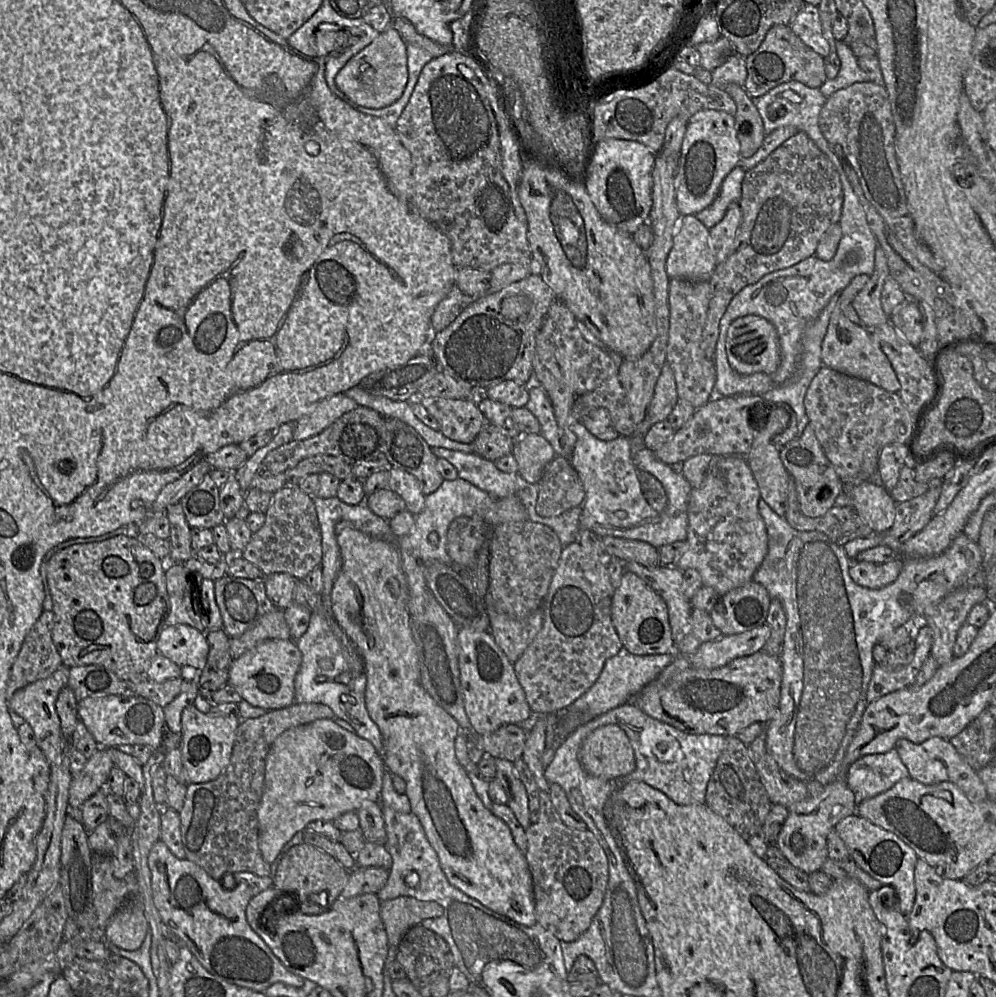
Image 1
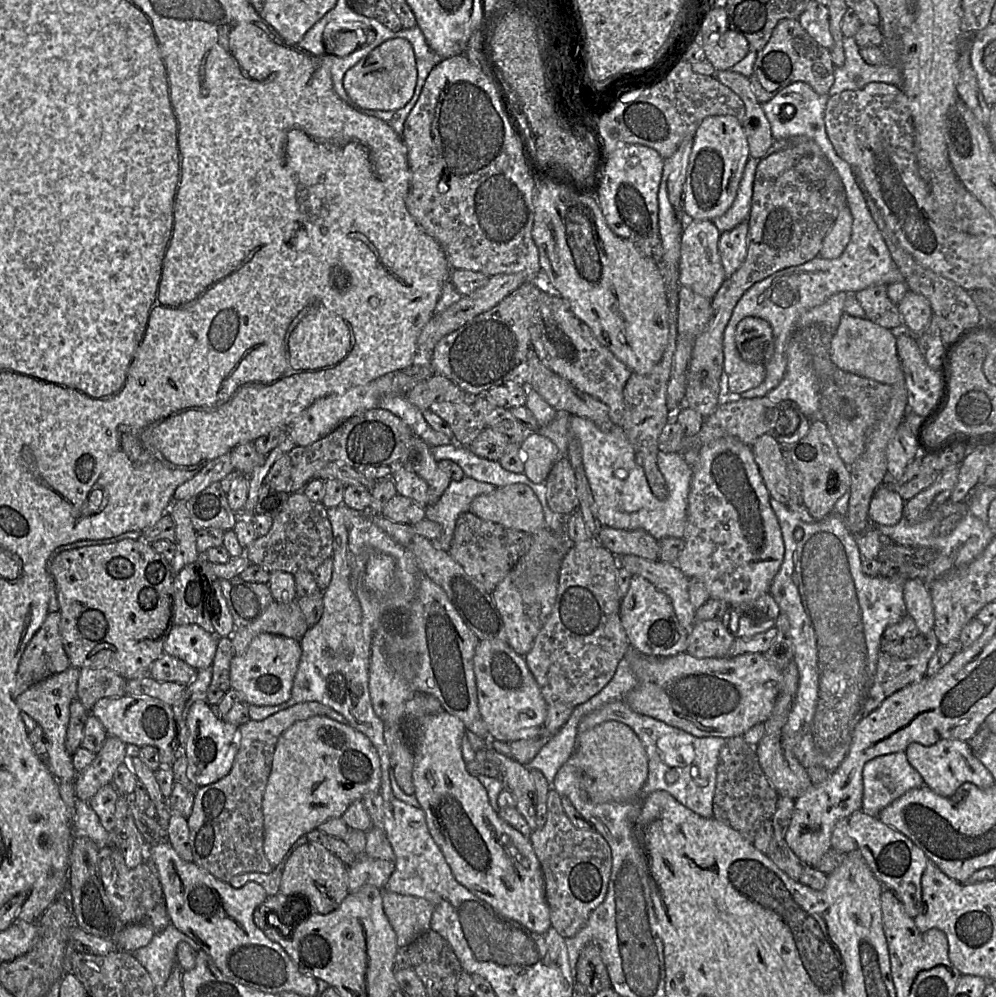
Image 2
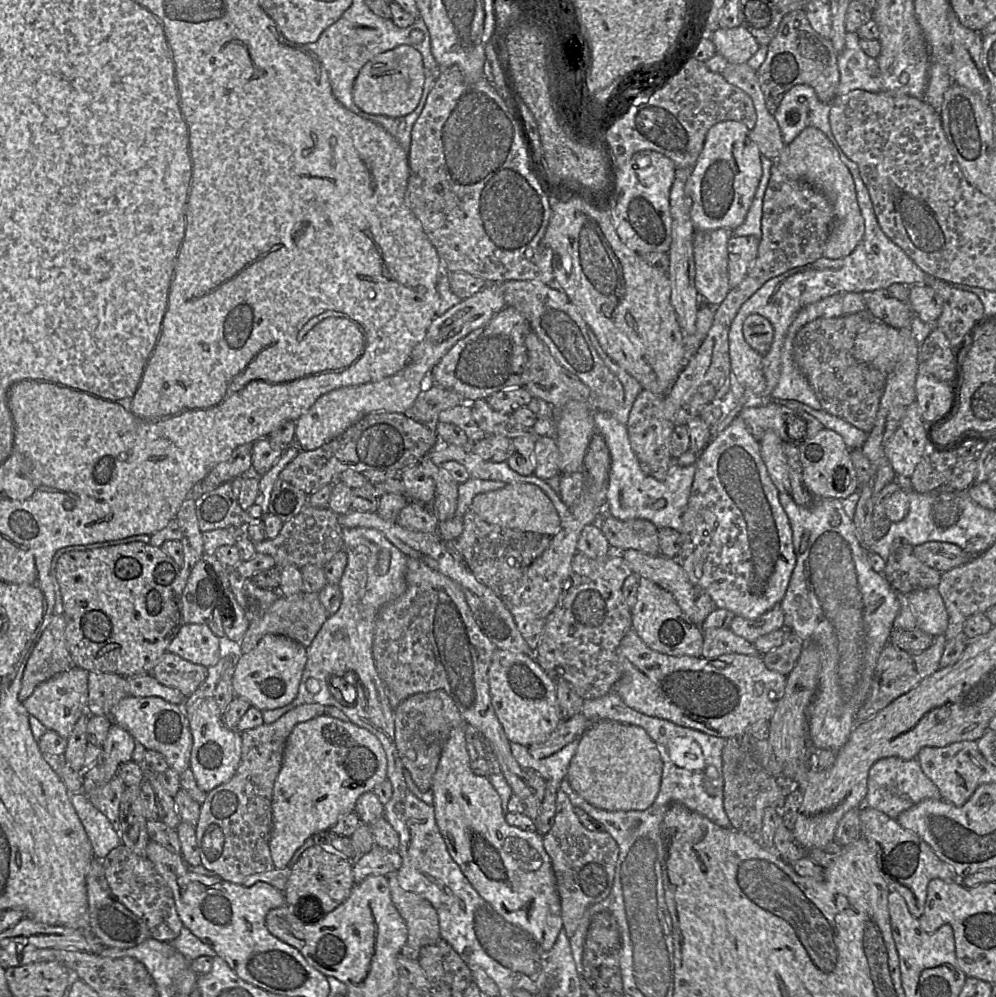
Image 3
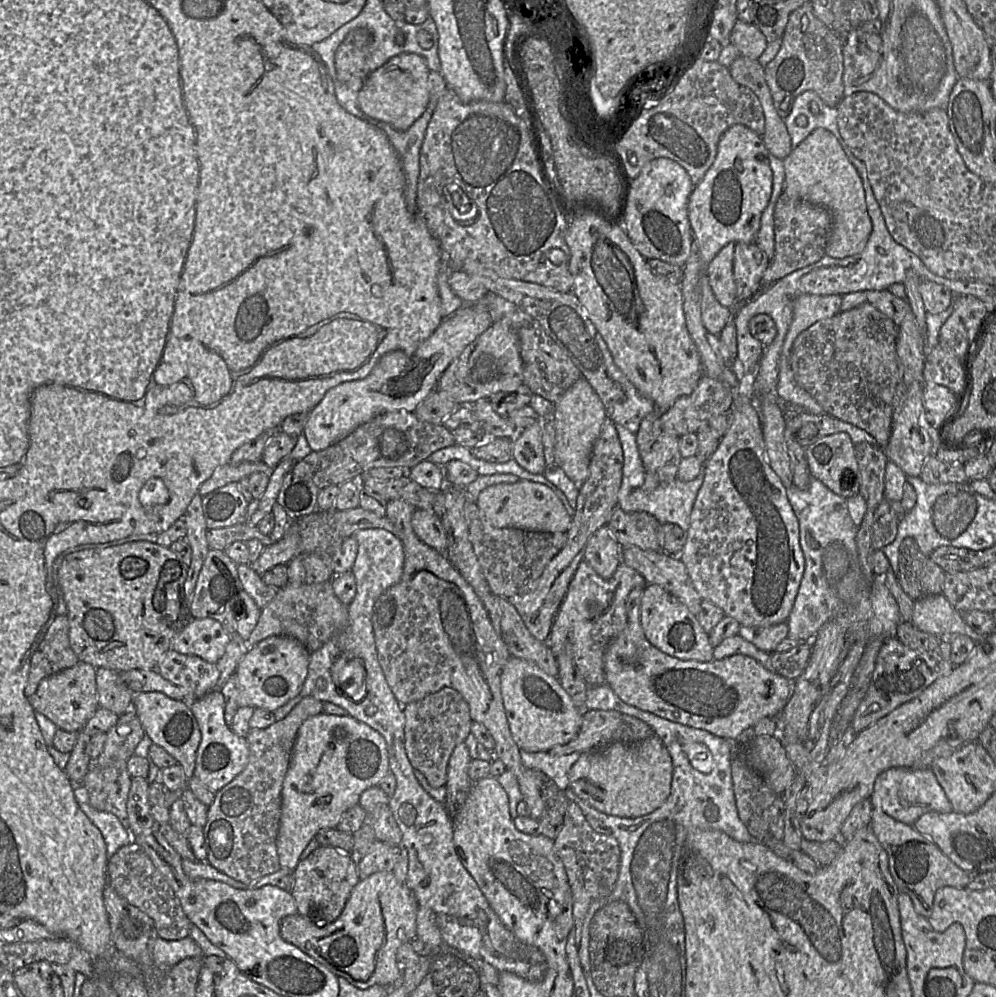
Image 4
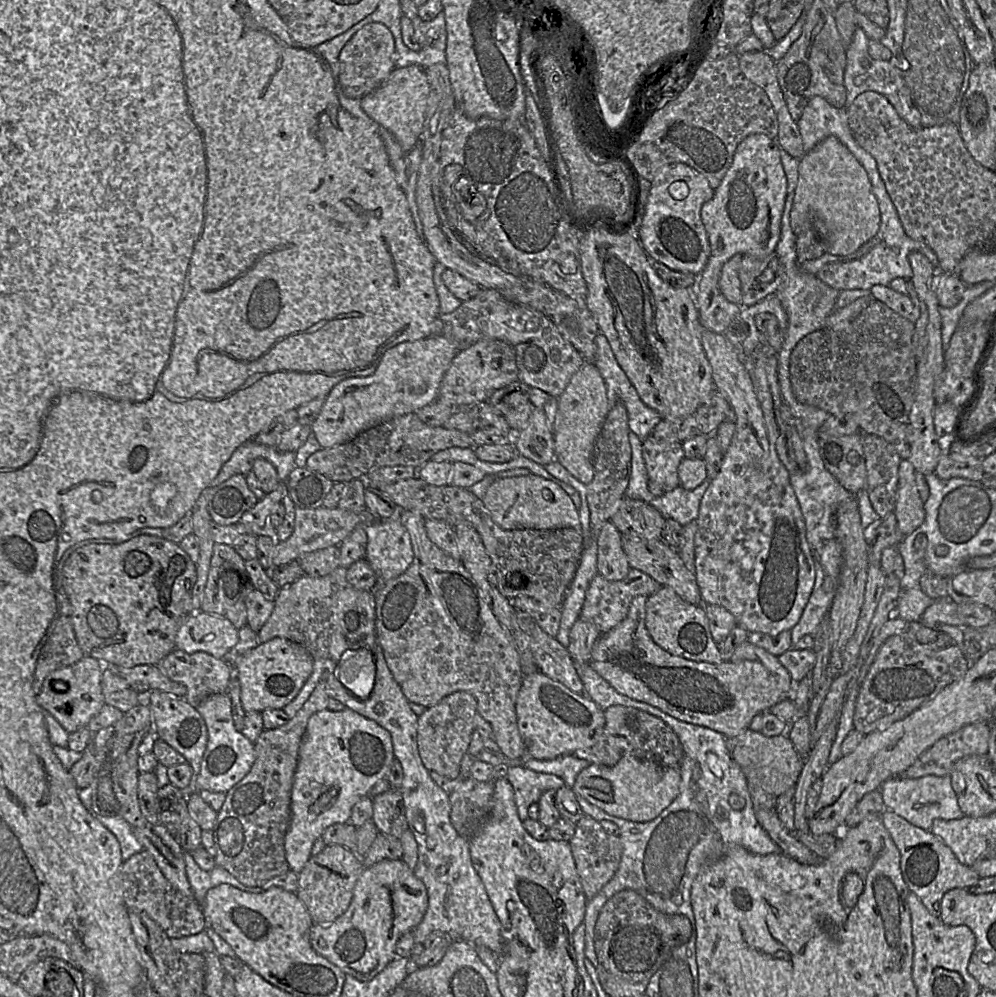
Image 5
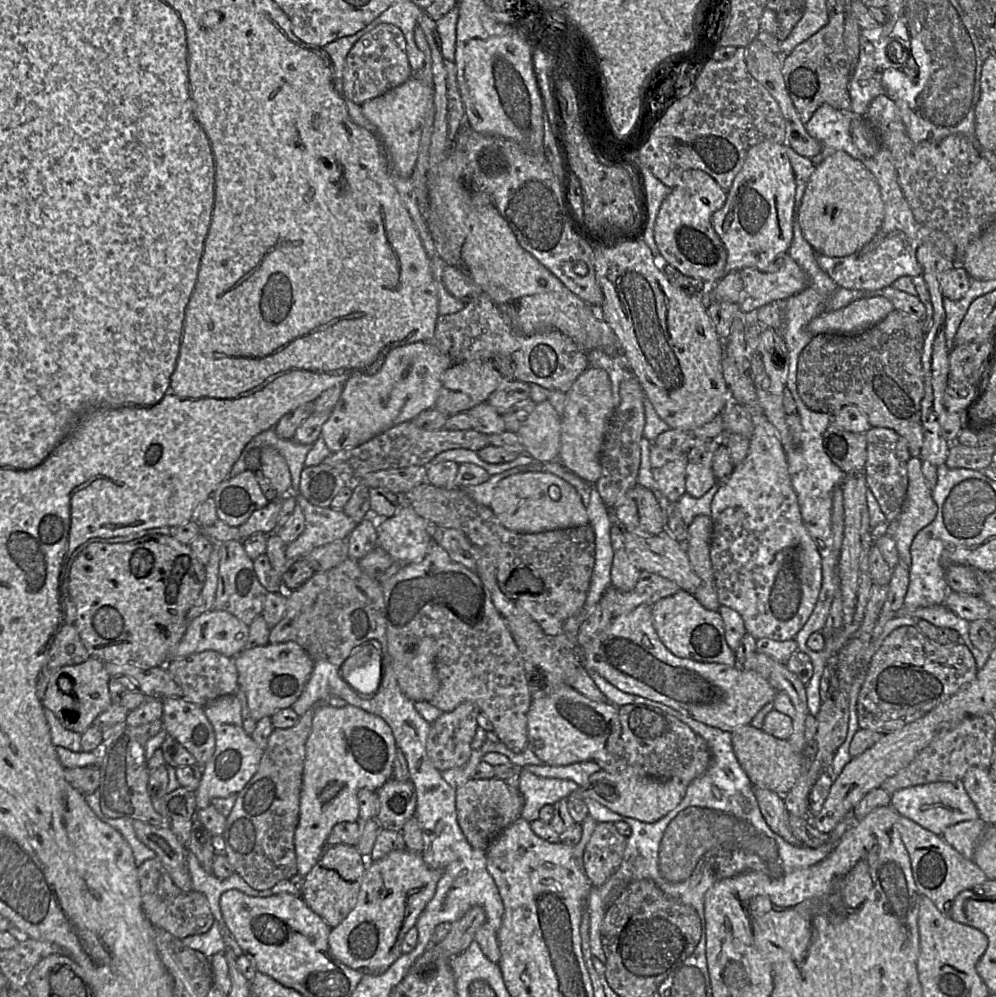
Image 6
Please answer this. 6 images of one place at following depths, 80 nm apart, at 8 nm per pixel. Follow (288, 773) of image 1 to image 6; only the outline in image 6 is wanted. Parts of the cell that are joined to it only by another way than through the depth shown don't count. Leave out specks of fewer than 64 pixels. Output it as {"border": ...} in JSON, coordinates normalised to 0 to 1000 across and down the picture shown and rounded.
{"border":[[[327,705],[314,717],[306,752],[300,823],[295,837],[299,877],[304,880],[323,858],[323,850],[328,847],[328,840],[335,827],[360,822],[359,793],[368,790],[379,794],[380,790],[394,779],[398,745],[392,728],[382,718],[351,706],[345,709],[334,709]]]}

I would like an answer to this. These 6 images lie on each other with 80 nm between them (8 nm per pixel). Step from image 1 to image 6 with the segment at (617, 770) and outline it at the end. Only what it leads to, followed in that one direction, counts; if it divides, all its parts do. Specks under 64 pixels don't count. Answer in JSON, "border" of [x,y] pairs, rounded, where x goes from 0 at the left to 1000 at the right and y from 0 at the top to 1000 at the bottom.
{"border":[[[630,769],[621,775],[597,774],[586,787],[581,788],[581,792],[584,800],[591,799],[623,818],[657,825],[681,808],[688,797],[689,788],[681,783],[656,781],[638,769]]]}

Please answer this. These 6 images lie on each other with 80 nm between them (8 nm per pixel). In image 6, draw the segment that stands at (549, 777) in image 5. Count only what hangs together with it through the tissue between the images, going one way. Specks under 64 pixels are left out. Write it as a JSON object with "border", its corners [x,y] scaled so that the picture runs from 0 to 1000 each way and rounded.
{"border":[[[521,771],[520,793],[526,805],[523,819],[531,826],[541,821],[541,813],[547,807],[555,807],[581,791],[581,787],[569,781],[545,780],[527,771]]]}

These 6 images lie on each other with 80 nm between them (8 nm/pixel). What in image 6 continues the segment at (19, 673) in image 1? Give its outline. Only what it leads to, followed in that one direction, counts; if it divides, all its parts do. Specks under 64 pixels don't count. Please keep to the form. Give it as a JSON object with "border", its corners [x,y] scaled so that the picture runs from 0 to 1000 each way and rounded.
{"border":[[[63,625],[56,635],[37,684],[37,697],[43,701],[51,676],[57,671],[85,664],[90,656],[74,627]]]}

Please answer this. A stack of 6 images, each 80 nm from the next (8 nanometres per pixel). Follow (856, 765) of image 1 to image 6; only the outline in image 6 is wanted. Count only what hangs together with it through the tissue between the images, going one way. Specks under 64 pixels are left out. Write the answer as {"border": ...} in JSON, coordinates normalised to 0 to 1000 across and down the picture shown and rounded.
{"border":[[[966,783],[938,784],[904,791],[895,796],[894,807],[906,818],[943,838],[953,828],[983,821],[982,812]]]}

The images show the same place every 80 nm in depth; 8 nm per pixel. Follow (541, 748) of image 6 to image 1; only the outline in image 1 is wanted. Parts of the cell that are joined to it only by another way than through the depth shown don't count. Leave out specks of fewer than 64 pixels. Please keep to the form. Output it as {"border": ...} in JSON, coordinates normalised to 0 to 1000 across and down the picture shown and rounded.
{"border":[[[461,630],[461,670],[466,695],[466,709],[478,737],[494,735],[505,727],[528,723],[536,716],[528,703],[516,668],[491,634]]]}

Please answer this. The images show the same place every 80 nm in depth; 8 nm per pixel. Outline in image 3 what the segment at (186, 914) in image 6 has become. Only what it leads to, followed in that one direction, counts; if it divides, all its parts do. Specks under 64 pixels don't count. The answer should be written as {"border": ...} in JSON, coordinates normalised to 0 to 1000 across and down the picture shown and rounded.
{"border":[[[120,847],[101,863],[101,867],[114,899],[147,926],[153,942],[172,945],[181,938],[186,930],[178,916],[173,893],[147,859],[138,858]]]}

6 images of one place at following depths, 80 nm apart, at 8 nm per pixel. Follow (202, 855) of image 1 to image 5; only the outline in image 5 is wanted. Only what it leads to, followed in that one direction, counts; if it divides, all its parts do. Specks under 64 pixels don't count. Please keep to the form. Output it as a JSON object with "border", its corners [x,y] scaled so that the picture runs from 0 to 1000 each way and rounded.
{"border":[[[318,687],[302,711],[287,726],[275,731],[265,731],[254,745],[256,763],[251,773],[226,795],[225,805],[218,814],[212,832],[214,850],[209,855],[214,859],[217,870],[226,872],[247,889],[263,890],[269,883],[291,873],[286,859],[285,842],[292,820],[292,792],[300,749],[310,720],[315,715],[327,711],[330,700],[324,689]]]}

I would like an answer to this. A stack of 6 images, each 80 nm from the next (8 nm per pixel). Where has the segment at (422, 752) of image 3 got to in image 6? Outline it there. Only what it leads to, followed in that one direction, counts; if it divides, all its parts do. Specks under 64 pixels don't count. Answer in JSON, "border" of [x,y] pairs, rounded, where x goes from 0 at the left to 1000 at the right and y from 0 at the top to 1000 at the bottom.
{"border":[[[465,704],[457,711],[445,714],[432,725],[428,742],[428,754],[435,768],[448,773],[467,766],[473,757],[473,745],[480,730],[479,719],[482,711],[474,704]]]}

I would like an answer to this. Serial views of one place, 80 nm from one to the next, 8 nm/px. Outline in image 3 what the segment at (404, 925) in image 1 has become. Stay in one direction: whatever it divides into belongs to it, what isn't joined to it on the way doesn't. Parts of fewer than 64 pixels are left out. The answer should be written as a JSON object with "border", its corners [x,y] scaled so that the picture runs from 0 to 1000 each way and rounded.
{"border":[[[399,874],[390,877],[390,881],[394,905],[410,932],[408,947],[422,952],[444,942],[440,917],[434,907],[418,896],[406,894],[400,886]]]}

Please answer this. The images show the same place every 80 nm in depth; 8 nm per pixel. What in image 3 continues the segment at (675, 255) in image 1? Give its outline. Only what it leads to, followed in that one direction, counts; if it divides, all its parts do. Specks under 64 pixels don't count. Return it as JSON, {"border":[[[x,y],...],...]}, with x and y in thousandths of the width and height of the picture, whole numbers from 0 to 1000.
{"border":[[[733,230],[699,231],[696,238],[698,287],[706,303],[719,308],[734,291],[730,244]]]}

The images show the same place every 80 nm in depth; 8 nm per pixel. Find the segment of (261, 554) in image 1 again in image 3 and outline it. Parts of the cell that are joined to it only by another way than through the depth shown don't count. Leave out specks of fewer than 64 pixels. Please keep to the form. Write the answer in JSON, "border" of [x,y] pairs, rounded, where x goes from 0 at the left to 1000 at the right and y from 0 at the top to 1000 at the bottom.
{"border":[[[308,507],[300,516],[284,526],[276,540],[256,545],[256,552],[258,555],[273,558],[276,562],[276,569],[281,571],[288,568],[303,570],[309,566],[325,568],[344,550],[343,530],[339,516],[328,509],[316,510]]]}

